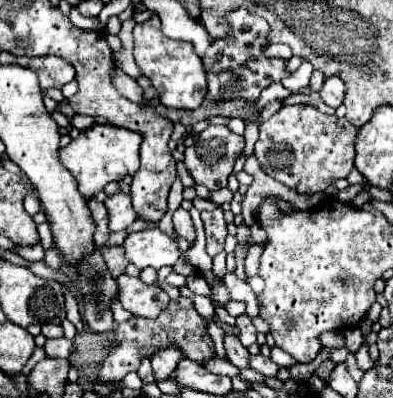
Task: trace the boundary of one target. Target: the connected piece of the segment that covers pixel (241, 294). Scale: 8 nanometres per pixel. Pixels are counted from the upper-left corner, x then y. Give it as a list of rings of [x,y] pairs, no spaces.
[[[226,274],[224,278],[222,278],[222,284],[224,284],[224,288],[228,290],[228,294],[230,294],[230,300],[240,300],[240,302],[244,302],[246,304],[246,314],[250,316],[250,318],[254,318],[254,316],[259,316],[259,305],[256,302],[256,294],[252,292],[252,288],[244,282],[244,280],[240,280],[236,274]]]

